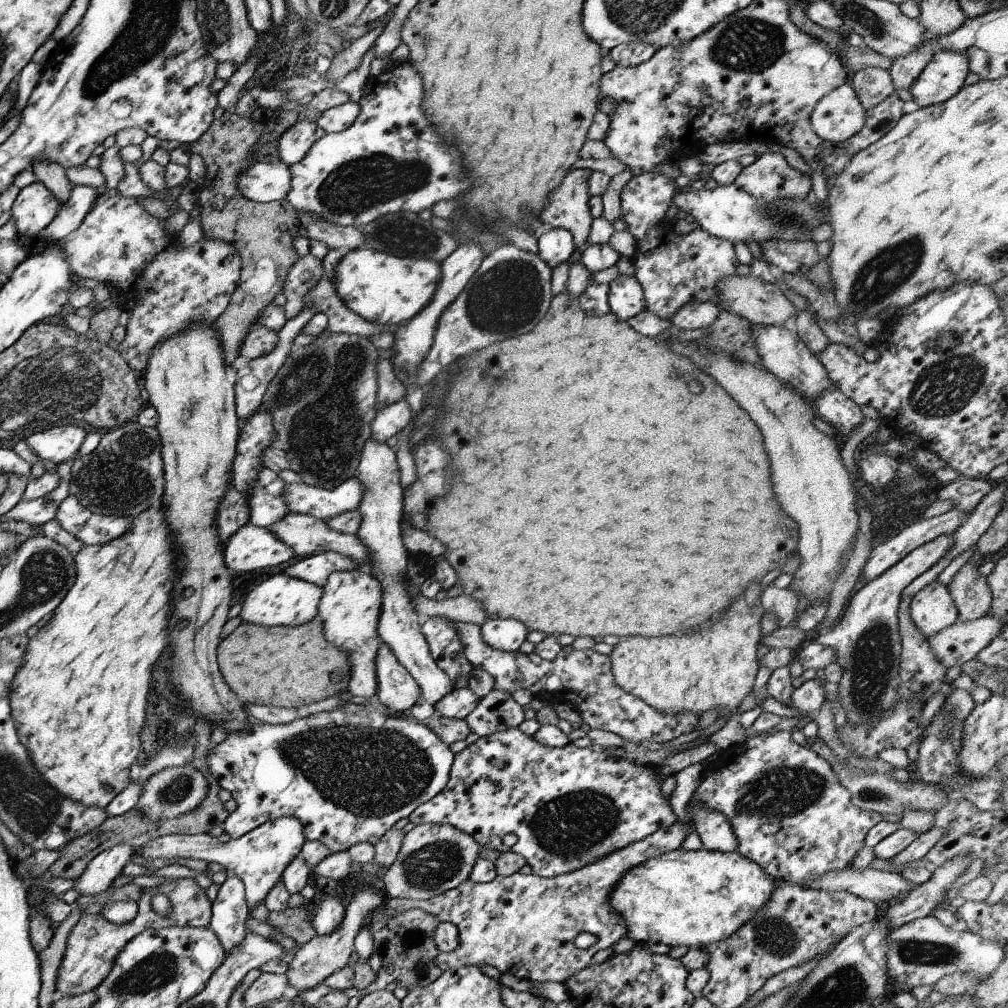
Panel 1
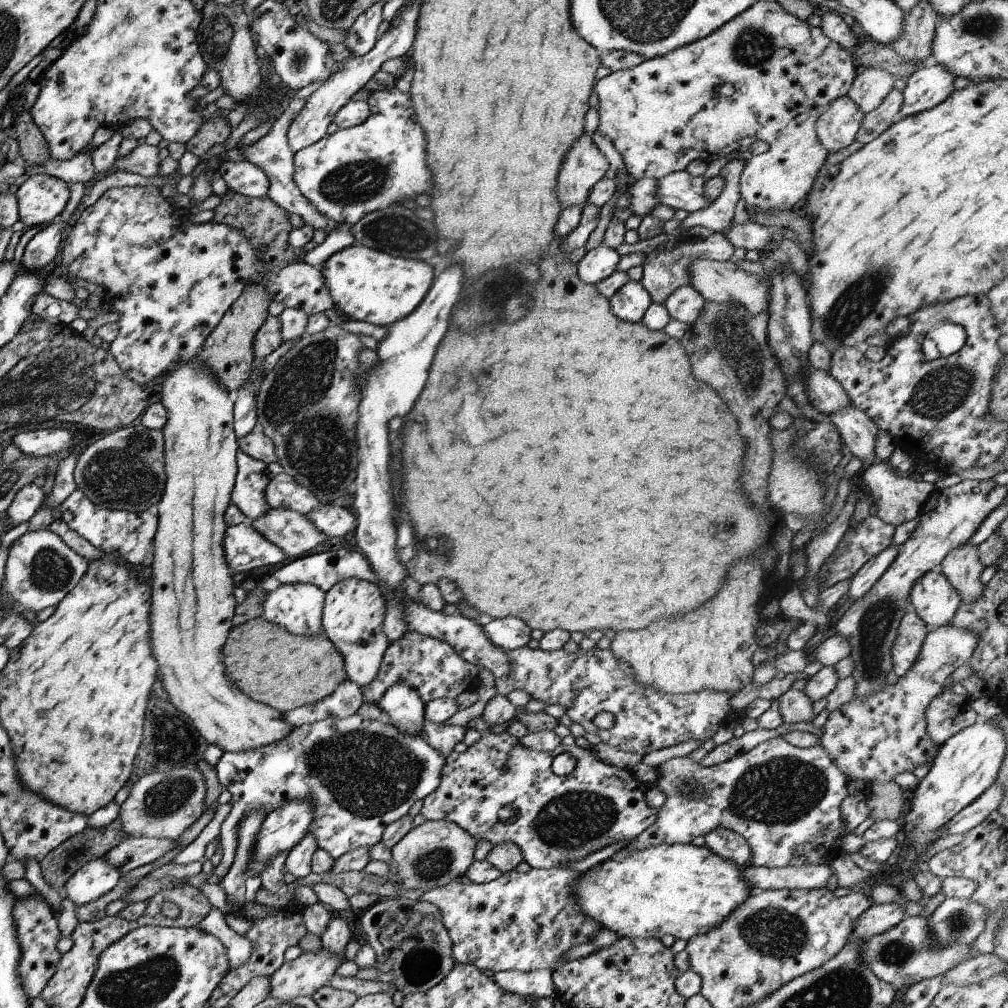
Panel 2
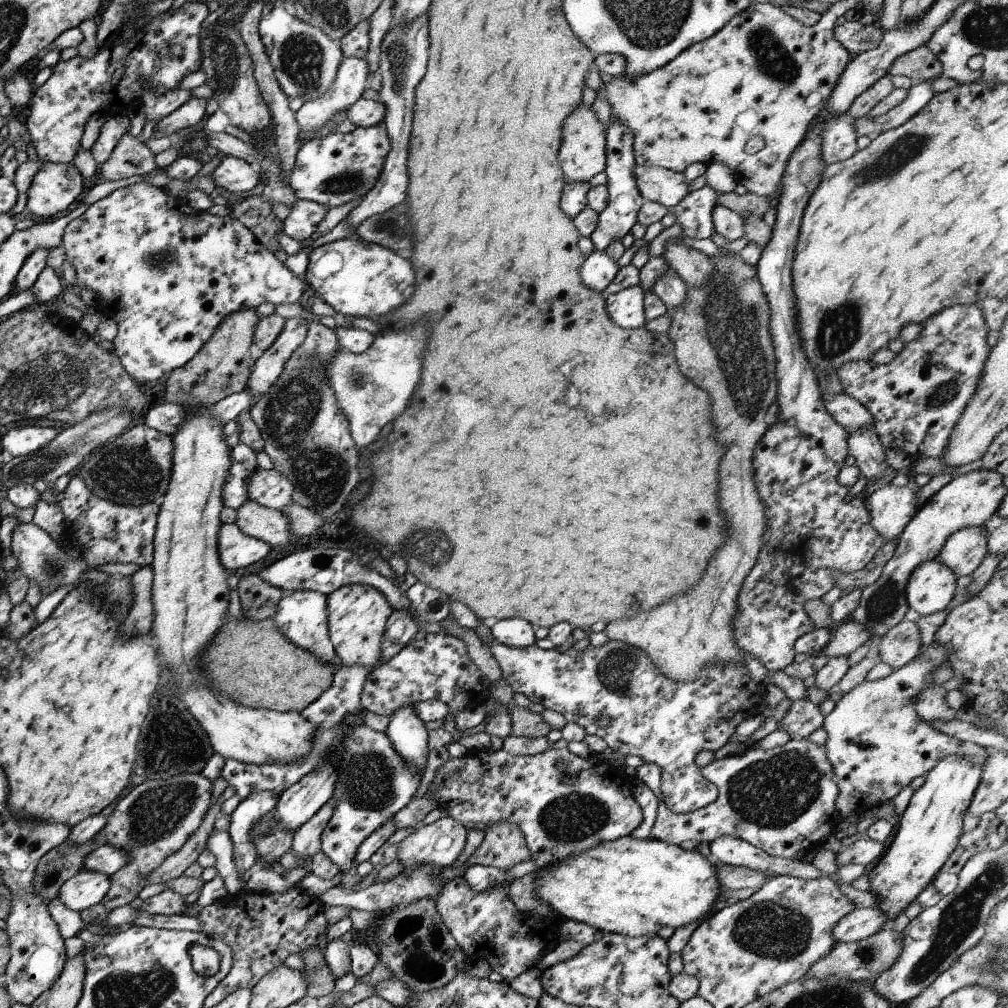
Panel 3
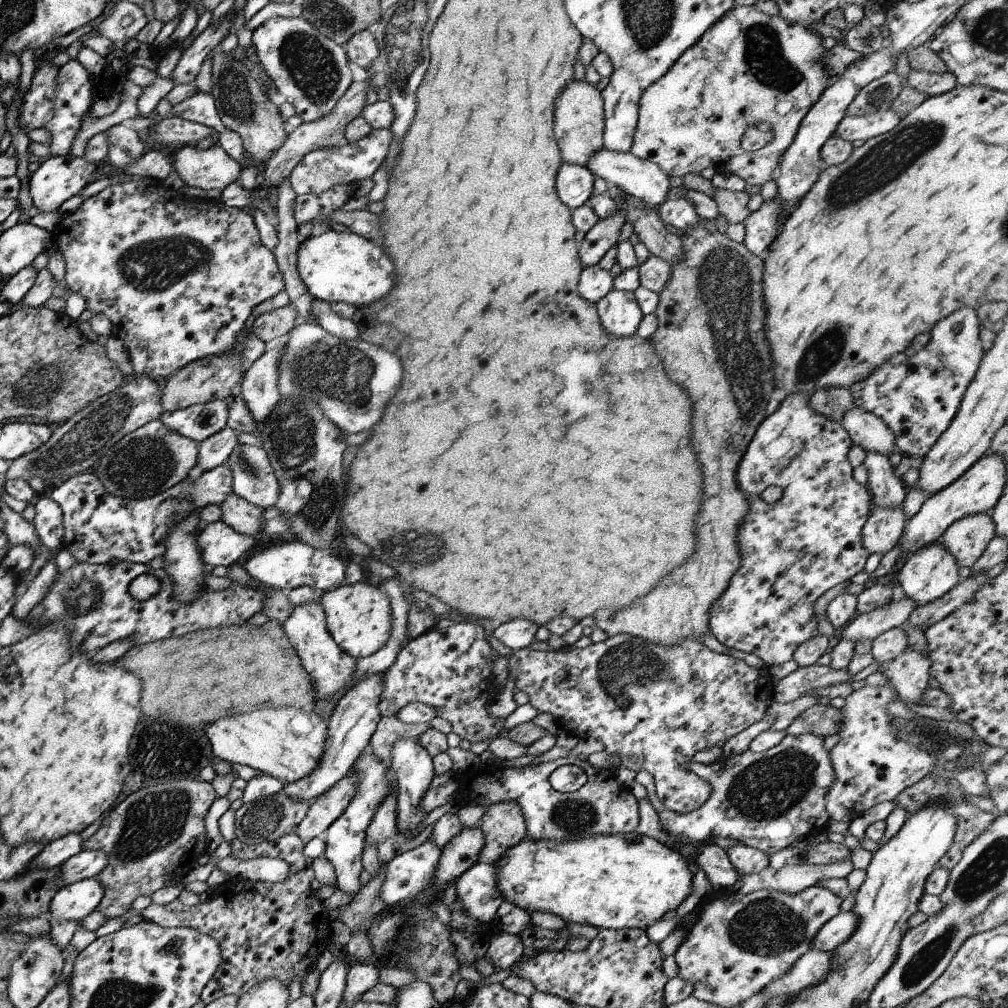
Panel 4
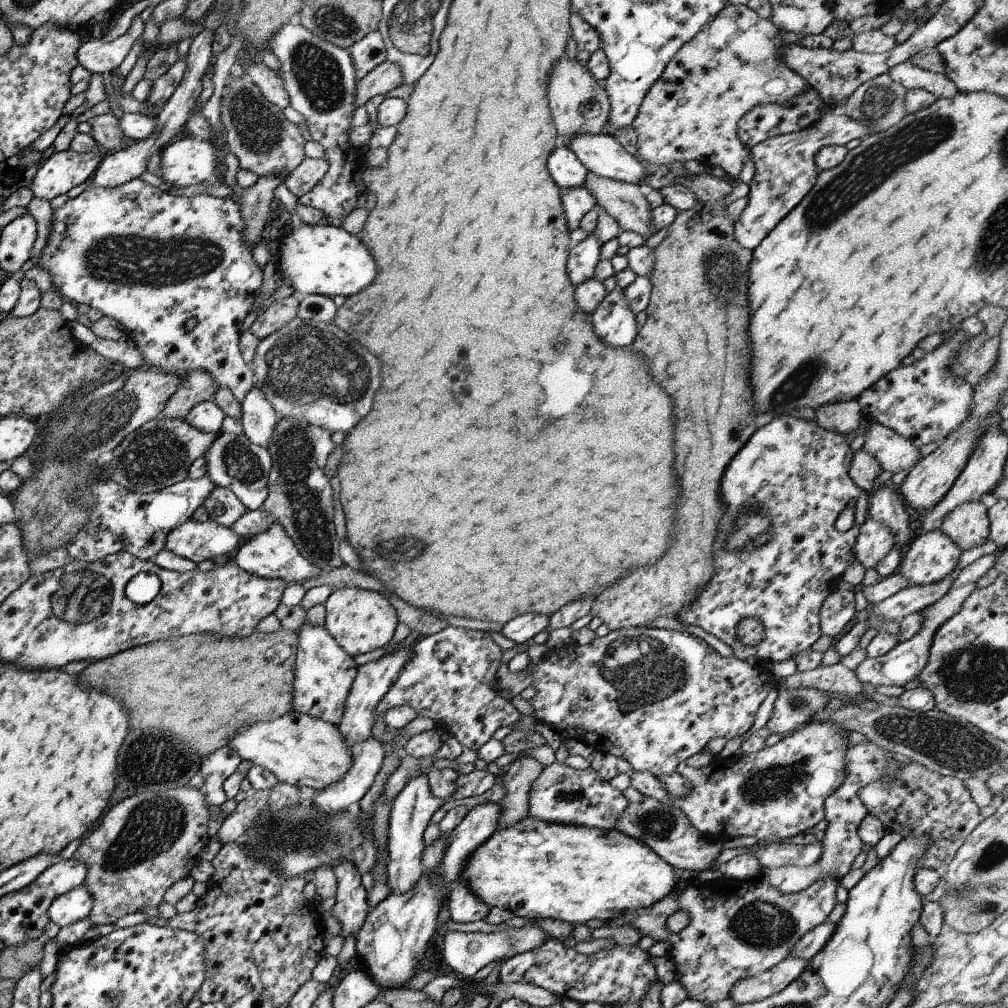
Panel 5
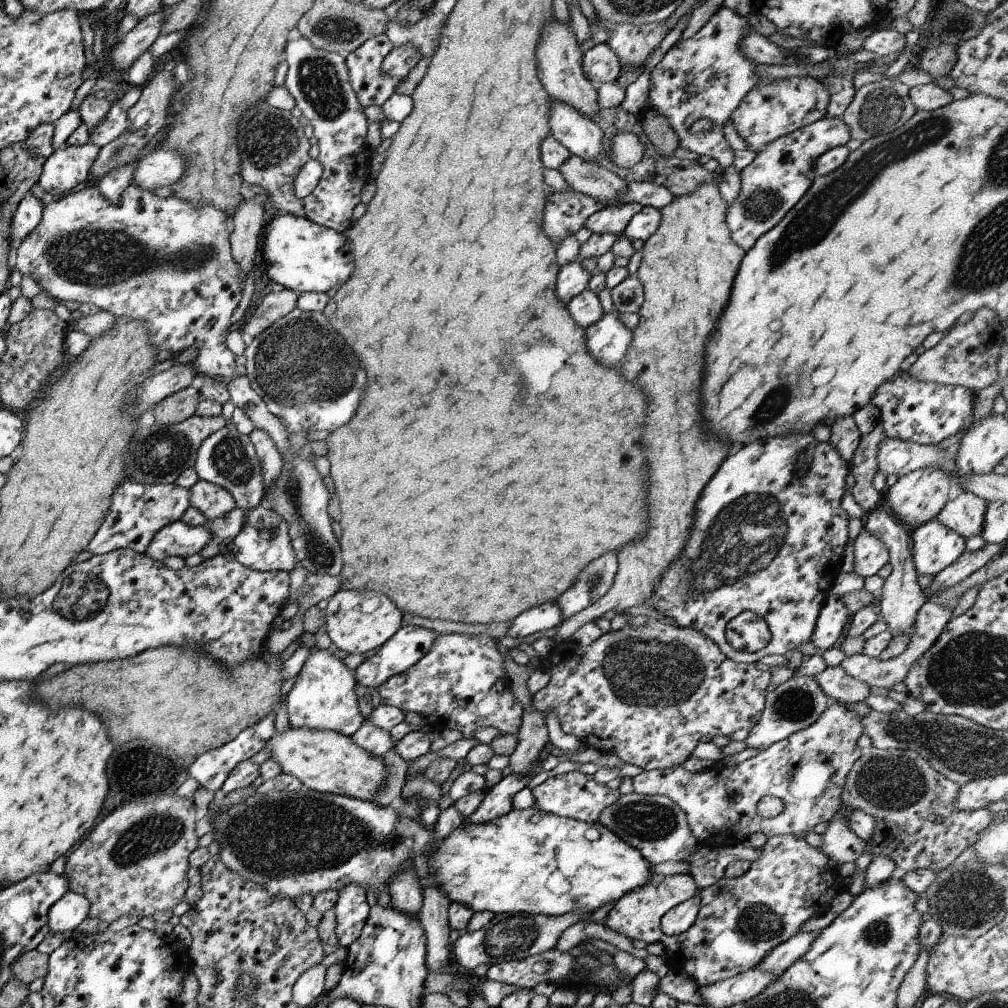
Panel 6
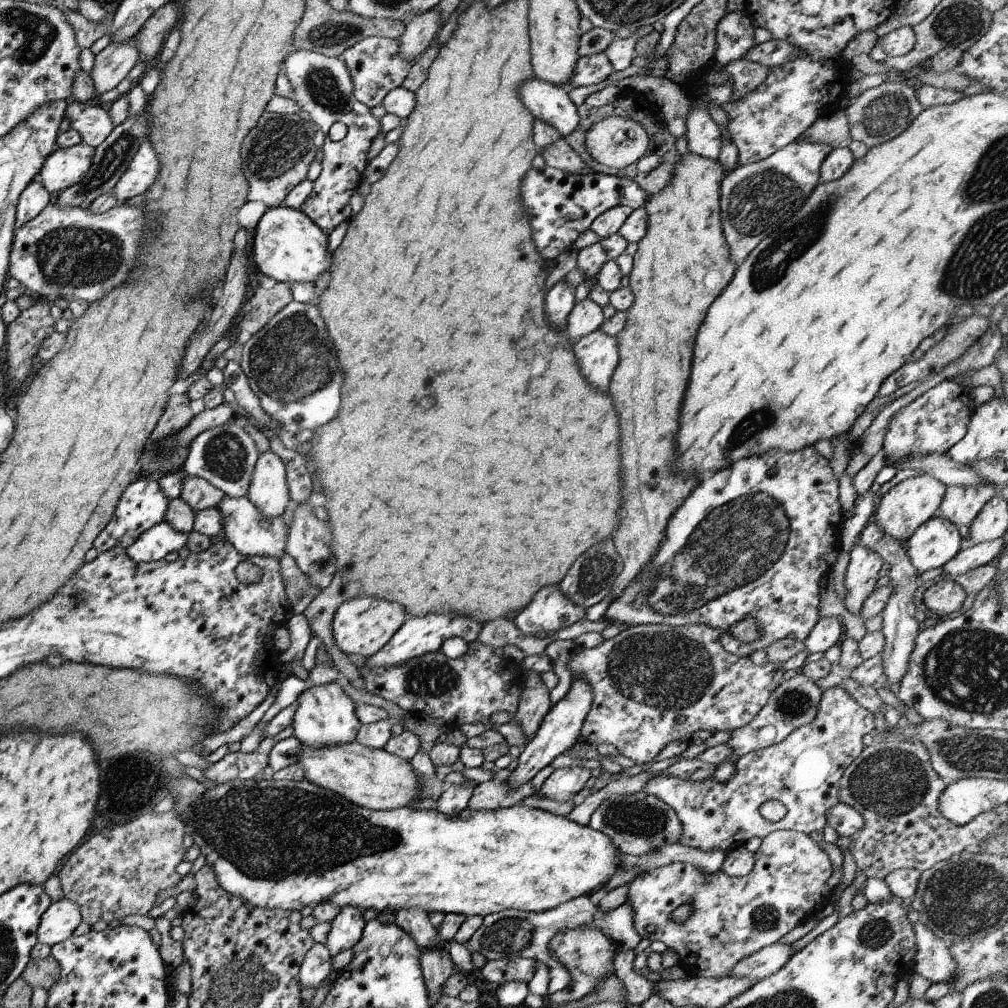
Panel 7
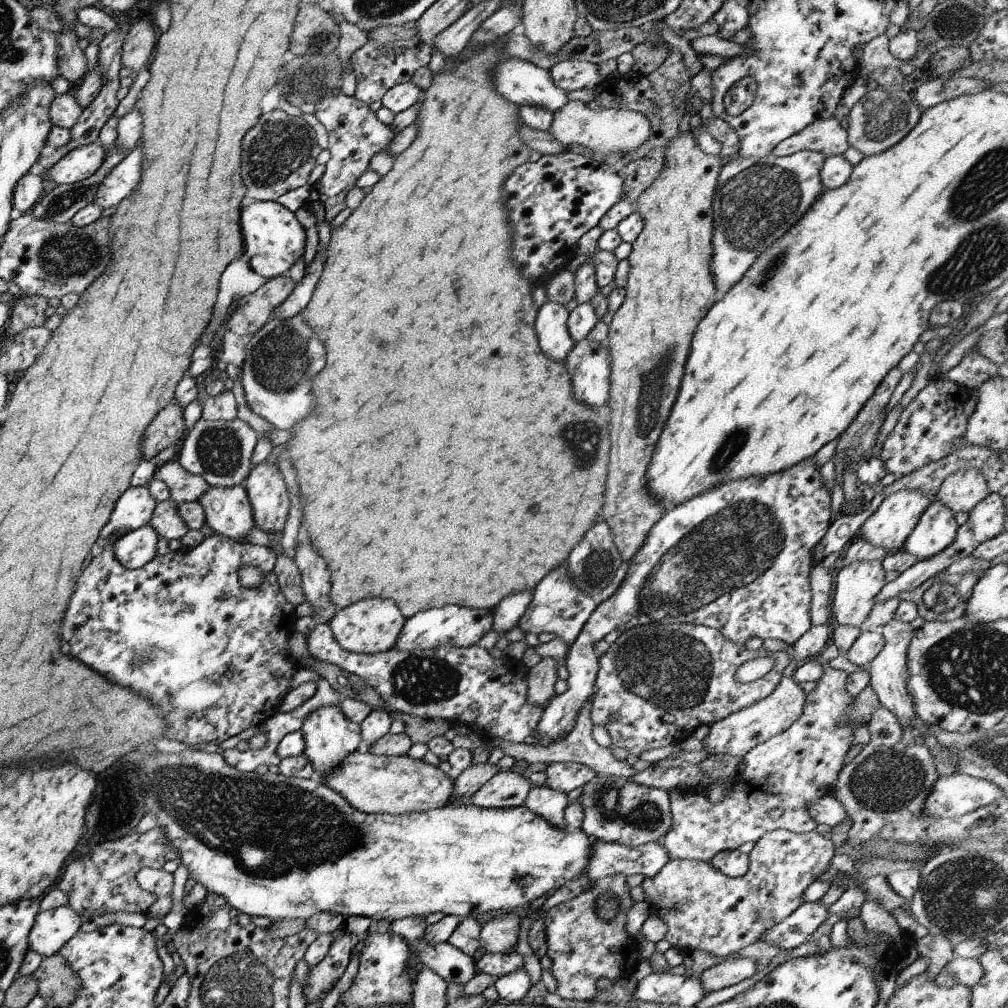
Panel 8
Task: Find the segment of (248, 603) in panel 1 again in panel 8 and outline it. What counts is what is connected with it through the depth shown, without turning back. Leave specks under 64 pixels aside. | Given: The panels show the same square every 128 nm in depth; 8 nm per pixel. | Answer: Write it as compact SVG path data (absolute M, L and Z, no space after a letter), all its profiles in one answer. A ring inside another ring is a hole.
M338 705L321 707L310 712L300 730L303 733L304 749L302 753L310 762L314 781L323 783L324 777L340 768L340 764L349 753L357 750L361 742L360 724L347 720Z

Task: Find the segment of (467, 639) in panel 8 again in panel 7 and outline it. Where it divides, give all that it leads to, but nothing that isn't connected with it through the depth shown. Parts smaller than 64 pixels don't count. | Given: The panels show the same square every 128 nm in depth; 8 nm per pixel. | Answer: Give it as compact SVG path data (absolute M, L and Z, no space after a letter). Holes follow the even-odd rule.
M427 614L425 616L415 616L405 620L401 627L387 640L387 643L368 658L362 658L361 666L367 668L389 668L389 666L399 666L409 662L411 658L423 656L423 654L438 652L442 642L448 638L461 638L465 643L477 639L477 634L481 630L482 624L477 620L471 620L467 616L455 616L455 614Z

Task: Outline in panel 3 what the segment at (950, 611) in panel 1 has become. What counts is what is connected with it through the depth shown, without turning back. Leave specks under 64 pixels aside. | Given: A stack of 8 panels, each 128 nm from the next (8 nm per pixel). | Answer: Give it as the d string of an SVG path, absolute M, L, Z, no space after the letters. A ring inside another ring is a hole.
M936 559L927 560L911 572L905 588L905 599L908 608L922 617L945 609L956 590L953 572Z

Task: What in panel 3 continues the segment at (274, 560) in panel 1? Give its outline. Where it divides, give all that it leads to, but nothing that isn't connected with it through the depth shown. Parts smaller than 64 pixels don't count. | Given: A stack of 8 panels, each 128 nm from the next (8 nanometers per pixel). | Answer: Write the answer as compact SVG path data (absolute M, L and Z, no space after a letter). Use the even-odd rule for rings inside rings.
M222 524L217 530L217 558L223 570L234 573L263 560L272 547L253 536L247 536L237 524Z

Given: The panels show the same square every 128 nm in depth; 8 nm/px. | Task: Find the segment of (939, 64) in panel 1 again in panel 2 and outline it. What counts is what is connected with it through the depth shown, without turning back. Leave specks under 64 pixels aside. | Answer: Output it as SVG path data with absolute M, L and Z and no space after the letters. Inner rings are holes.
M928 62L917 68L905 78L907 84L902 91L902 104L897 120L937 106L953 92L954 79L951 72L936 63Z

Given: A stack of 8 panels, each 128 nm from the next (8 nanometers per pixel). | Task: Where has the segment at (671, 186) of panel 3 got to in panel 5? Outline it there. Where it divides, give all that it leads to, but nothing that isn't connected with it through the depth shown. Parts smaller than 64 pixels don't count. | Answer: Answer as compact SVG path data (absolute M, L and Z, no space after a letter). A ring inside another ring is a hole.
M607 133L572 134L566 147L593 174L636 185L643 176L639 160L627 154Z

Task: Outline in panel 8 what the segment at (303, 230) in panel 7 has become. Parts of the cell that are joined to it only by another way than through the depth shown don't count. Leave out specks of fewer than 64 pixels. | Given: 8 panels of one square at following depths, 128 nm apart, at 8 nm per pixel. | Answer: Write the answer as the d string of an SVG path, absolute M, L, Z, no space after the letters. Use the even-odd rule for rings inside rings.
M254 201L241 208L238 228L251 270L264 279L285 273L291 263L302 258L305 242L303 228L293 213L277 201Z

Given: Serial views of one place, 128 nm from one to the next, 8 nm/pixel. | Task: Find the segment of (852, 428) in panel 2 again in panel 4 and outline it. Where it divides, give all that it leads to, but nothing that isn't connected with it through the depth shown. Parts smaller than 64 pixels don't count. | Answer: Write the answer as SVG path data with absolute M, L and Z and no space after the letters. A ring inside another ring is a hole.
M866 452L862 463L866 466L868 479L865 487L869 492L872 507L901 508L907 490L900 478L892 475L889 459L879 453Z

